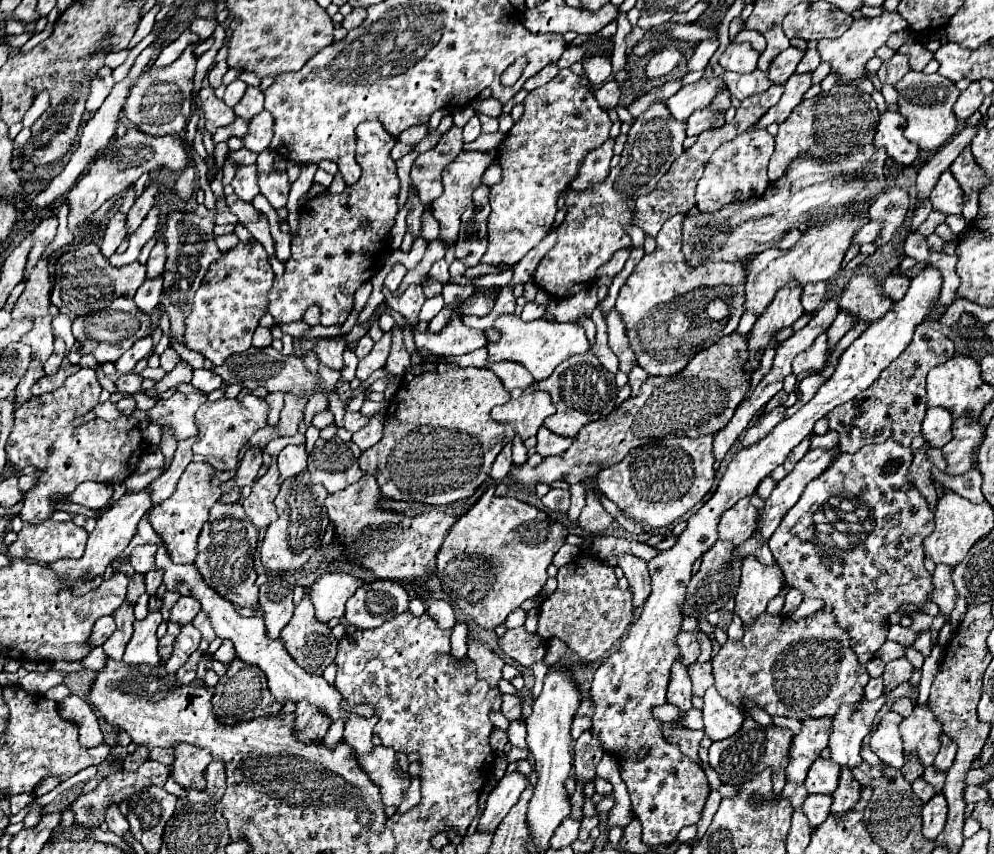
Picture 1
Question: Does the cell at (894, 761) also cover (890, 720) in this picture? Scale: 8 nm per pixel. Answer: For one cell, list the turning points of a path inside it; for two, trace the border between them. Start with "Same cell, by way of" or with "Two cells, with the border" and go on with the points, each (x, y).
Same cell, by way of (885, 741)

